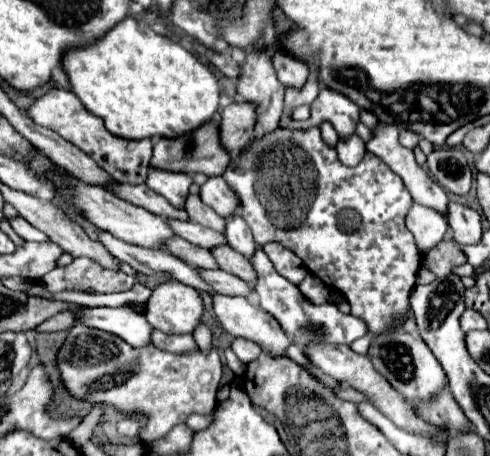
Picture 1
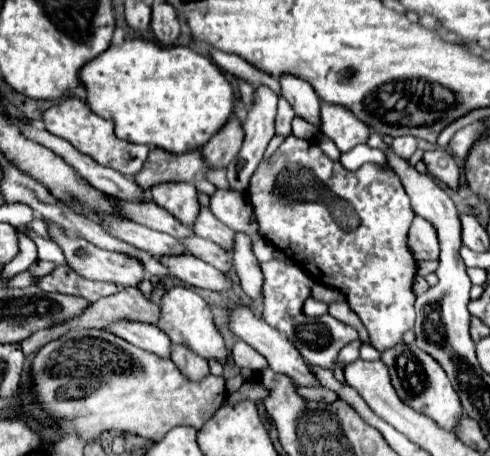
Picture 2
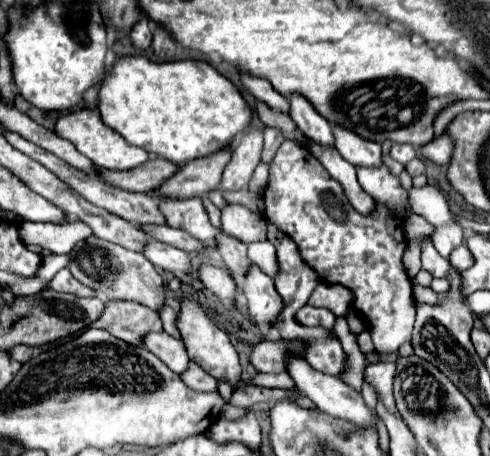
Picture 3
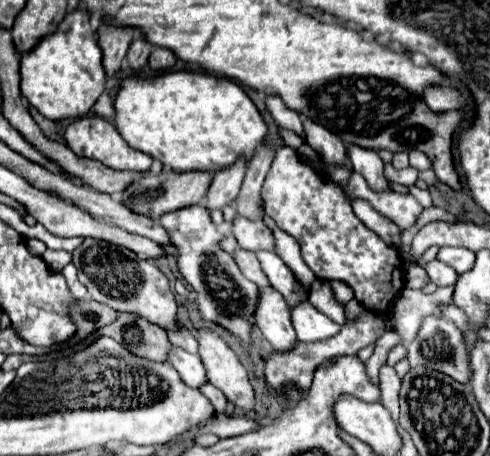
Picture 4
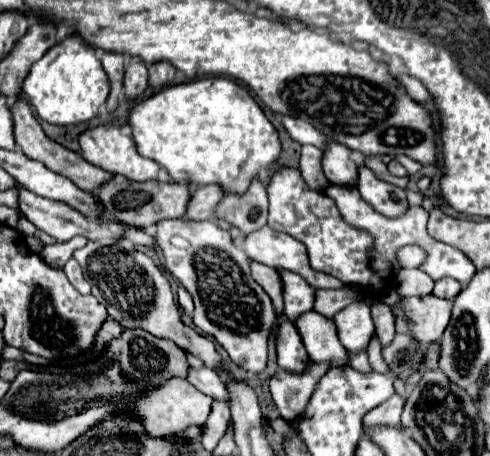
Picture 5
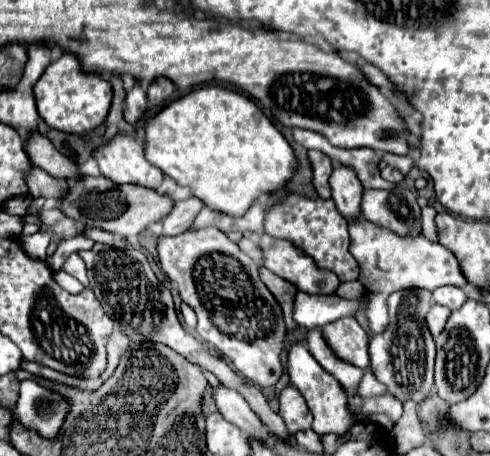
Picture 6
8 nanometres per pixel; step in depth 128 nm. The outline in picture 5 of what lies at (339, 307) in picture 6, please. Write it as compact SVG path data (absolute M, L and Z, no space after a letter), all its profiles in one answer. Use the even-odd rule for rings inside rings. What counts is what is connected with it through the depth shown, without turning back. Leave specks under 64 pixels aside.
M276 268L282 280L282 296L284 296L284 312L294 322L296 316L312 310L314 304L314 288L302 276L292 274L290 270Z

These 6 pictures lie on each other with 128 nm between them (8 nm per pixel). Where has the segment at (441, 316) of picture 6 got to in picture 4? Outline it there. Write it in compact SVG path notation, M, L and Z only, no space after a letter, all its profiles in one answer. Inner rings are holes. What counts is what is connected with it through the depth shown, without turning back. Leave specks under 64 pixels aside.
M452 286L438 288L434 294L424 294L420 290L404 287L392 304L392 330L398 332L404 342L412 342L412 336L416 336L416 328L420 328L420 320L428 314L440 314L436 304L450 302L452 292Z

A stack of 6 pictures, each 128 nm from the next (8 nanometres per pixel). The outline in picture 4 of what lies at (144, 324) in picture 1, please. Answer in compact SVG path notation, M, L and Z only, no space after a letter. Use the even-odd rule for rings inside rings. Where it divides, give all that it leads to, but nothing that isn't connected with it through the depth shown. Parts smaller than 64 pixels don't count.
M172 346L172 350L168 352L168 364L174 366L180 378L192 388L200 388L200 384L208 382L208 378L204 376L204 366L200 364L200 358L196 354Z

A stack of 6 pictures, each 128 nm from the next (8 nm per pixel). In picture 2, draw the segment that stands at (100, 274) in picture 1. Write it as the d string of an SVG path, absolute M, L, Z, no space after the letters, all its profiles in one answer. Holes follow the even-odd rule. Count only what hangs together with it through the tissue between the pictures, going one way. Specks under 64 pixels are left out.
M68 264L56 266L56 270L48 276L44 276L38 282L38 286L44 288L46 292L84 296L90 302L96 302L104 296L112 296L120 290L120 286L114 284L114 282L92 282L88 278L82 278L80 274L72 272L72 268Z

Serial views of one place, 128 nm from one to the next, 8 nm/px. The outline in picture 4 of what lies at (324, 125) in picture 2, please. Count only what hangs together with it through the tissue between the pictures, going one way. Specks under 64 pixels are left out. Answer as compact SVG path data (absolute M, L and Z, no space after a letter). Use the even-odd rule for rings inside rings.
M348 146L348 160L356 172L366 176L368 184L374 190L388 190L388 182L384 178L384 162L380 160L376 150Z

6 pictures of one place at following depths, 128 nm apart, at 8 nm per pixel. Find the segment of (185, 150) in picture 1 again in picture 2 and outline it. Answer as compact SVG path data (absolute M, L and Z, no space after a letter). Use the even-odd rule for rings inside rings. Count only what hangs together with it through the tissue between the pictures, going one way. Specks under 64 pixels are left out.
M152 148L150 156L140 174L136 174L136 182L150 190L160 182L194 182L196 176L208 178L216 188L230 188L226 180L226 168L208 168L200 150L172 154L162 148Z

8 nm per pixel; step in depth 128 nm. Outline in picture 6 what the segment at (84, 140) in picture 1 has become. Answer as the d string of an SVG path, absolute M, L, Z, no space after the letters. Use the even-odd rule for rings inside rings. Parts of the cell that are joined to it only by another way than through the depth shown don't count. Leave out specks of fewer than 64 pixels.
M116 134L112 140L100 144L92 156L96 158L100 172L118 184L138 184L146 188L158 188L164 174L160 168L144 158L144 146L126 134Z

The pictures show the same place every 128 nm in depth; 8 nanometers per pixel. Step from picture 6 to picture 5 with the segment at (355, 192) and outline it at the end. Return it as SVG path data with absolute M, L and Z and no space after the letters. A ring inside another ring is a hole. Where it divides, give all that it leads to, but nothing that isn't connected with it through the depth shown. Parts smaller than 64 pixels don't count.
M328 140L324 152L322 152L322 168L326 178L332 184L348 184L348 182L356 182L358 178L358 166L356 162L350 158L350 148L346 148L344 144L332 142Z

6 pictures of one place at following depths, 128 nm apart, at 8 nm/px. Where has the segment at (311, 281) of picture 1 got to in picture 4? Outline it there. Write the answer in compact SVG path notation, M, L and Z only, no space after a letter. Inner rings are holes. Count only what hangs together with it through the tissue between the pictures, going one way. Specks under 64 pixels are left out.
M302 302L296 308L292 308L292 324L298 340L302 342L330 338L336 332L340 332L340 326L332 322L326 314L318 312L310 302Z

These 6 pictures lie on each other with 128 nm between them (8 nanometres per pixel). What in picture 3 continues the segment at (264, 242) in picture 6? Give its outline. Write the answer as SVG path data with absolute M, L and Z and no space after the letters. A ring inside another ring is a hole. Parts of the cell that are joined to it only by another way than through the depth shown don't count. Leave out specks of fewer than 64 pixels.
M226 204L222 210L220 222L222 230L238 240L250 244L256 240L266 240L266 222L260 214L244 208L242 204ZM320 282L312 292L308 304L328 308L334 316L346 316L352 306L352 292L344 286Z

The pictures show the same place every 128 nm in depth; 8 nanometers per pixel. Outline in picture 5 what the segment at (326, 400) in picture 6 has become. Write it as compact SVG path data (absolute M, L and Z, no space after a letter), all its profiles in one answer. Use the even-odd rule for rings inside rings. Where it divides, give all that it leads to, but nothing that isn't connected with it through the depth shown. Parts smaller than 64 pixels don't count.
M284 314L278 316L276 352L278 352L278 366L288 368L288 372L300 372L300 368L304 368L304 364L308 362L308 354L304 352L300 334Z

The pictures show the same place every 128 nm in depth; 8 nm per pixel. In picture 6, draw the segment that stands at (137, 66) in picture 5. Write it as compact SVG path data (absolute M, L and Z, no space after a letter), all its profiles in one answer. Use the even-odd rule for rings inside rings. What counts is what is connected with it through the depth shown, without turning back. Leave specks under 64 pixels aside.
M140 82L134 84L134 88L126 94L124 100L124 118L128 124L136 124L140 120L140 116L146 110L146 92L140 86Z

